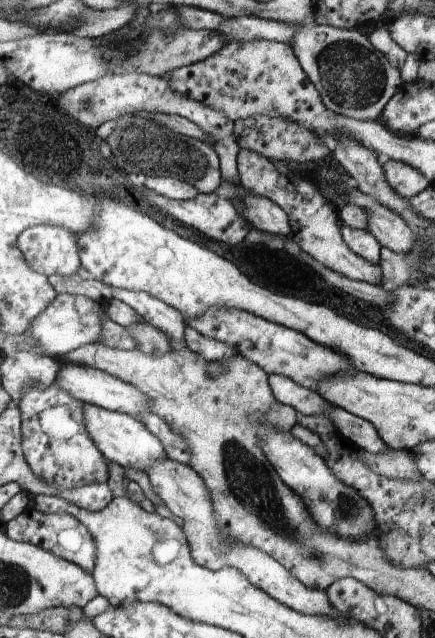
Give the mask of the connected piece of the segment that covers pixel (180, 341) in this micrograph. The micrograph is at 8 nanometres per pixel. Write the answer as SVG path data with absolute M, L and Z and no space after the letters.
M112 287L112 297L134 308L146 324L161 329L171 337L171 351L186 350L186 320L179 309L172 308L163 300L148 294L148 292L129 291Z

